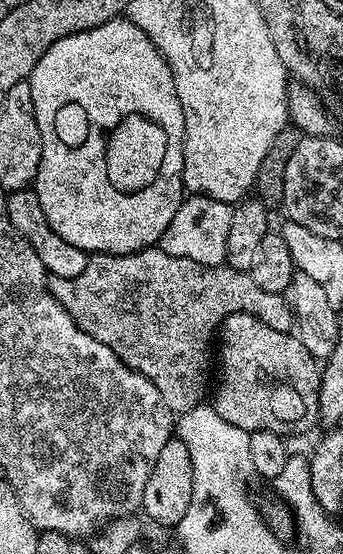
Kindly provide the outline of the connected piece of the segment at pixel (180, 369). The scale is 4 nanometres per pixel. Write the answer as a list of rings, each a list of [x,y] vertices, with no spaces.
[[[158,246],[121,256],[89,255],[86,270],[78,278],[49,276],[48,289],[83,332],[98,338],[102,346],[110,346],[123,364],[154,382],[162,402],[174,414],[189,412],[205,403],[204,391],[210,388],[208,367],[214,364],[214,337],[227,316],[245,312],[274,330],[292,332],[294,328],[291,304],[281,293],[262,290],[251,272],[234,270],[220,262],[211,265],[174,258],[174,254],[166,254]]]

